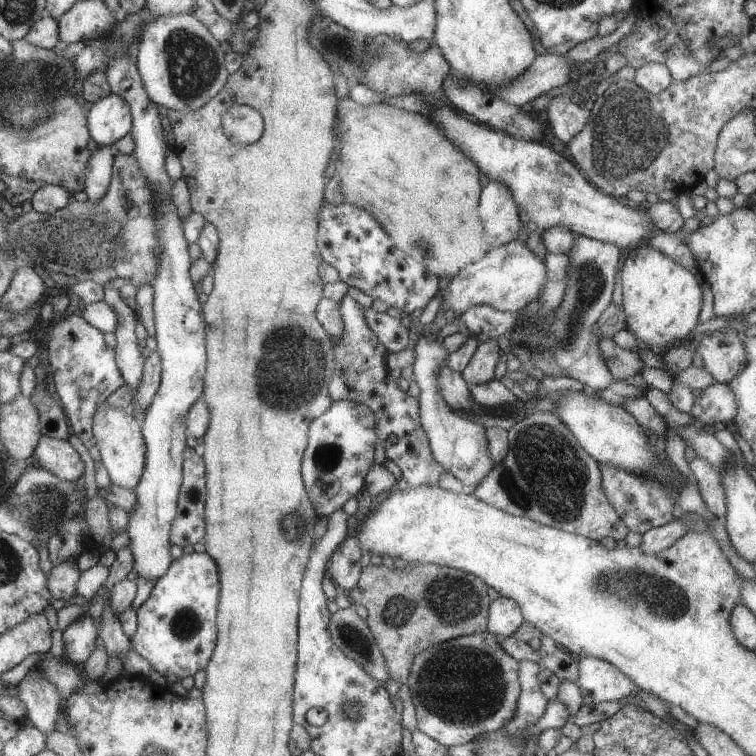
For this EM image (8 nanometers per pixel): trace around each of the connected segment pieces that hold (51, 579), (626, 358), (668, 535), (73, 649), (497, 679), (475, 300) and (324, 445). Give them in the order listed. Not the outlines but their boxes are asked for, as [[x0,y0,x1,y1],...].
[[46,561,82,602],[597,337,644,380],[640,517,689,554],[63,614,98,666],[407,633,521,748],[442,240,546,314],[301,401,378,518]]

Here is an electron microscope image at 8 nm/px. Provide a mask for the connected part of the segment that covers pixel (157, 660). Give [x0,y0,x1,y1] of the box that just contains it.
[131,551,220,679]

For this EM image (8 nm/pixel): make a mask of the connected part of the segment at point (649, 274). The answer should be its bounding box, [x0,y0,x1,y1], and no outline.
[620,241,703,352]

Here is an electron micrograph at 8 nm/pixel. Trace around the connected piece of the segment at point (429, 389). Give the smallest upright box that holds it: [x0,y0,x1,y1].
[412,323,494,490]

